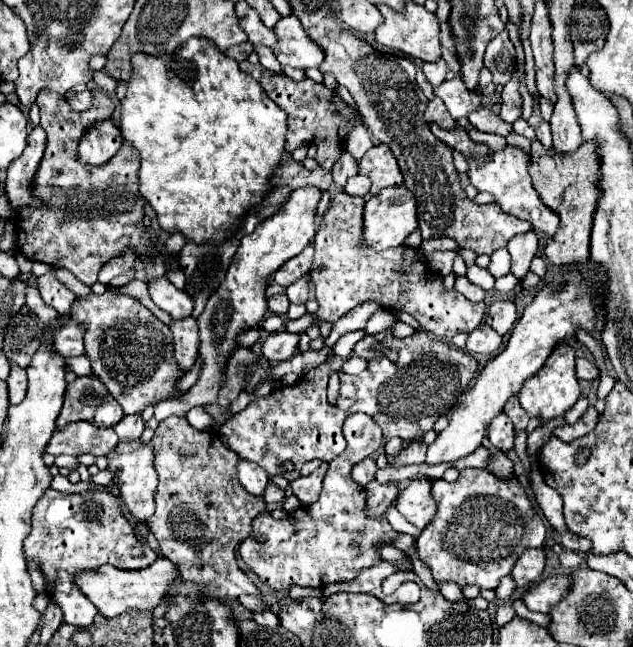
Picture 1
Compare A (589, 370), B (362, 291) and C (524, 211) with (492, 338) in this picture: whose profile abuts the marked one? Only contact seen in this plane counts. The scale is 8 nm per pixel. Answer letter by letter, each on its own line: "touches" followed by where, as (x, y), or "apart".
A: apart
B: touches (476, 327)
C: apart

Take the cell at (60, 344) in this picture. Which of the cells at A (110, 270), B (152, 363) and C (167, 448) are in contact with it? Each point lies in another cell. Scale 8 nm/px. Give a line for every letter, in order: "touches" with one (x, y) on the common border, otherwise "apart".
A: apart
B: touches (83, 334)
C: apart

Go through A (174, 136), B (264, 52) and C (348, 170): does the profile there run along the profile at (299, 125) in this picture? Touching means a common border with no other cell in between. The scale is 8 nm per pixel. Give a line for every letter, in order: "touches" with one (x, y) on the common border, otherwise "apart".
A: touches (280, 108)
B: touches (271, 70)
C: touches (337, 160)

